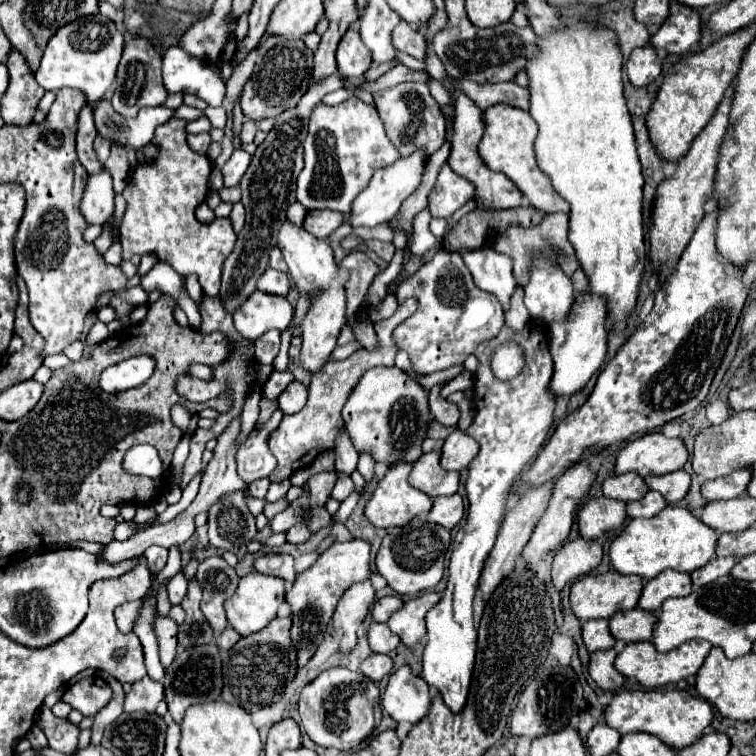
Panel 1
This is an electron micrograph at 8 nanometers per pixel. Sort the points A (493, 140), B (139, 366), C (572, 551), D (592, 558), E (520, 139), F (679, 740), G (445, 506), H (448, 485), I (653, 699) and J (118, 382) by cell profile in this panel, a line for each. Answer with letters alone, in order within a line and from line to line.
A E
B J
C D
F I
G
H

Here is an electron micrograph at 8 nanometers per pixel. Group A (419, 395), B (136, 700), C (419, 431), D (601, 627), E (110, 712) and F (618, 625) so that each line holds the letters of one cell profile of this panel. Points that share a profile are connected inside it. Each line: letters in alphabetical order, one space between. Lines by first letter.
A C
B
D
E
F

